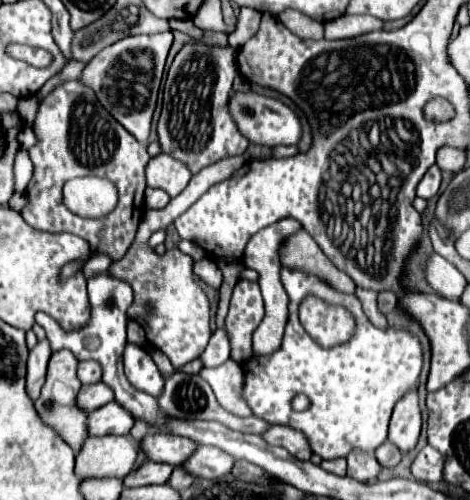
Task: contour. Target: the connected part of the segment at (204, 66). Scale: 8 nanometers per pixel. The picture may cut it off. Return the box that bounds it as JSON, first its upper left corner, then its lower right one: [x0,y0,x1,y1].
[157,42,249,174]

